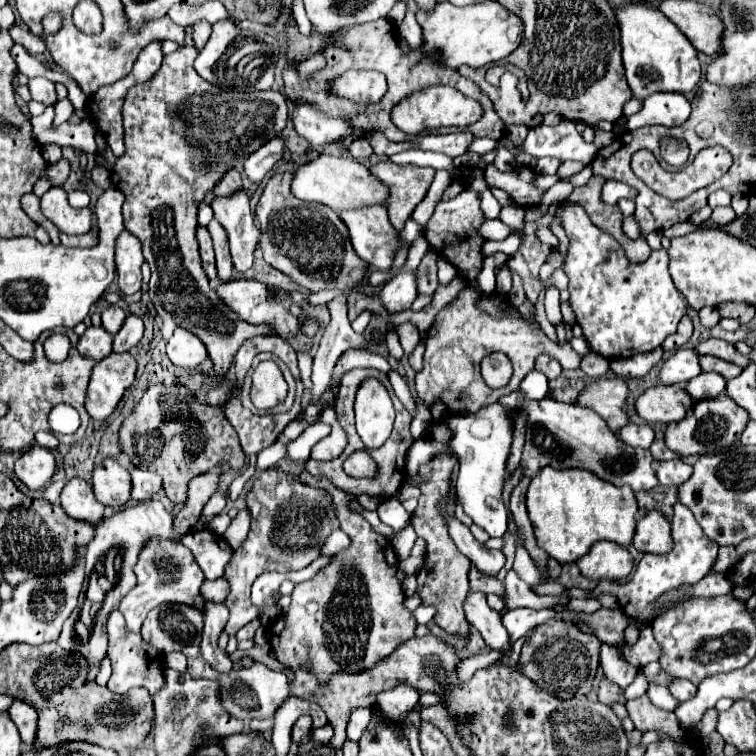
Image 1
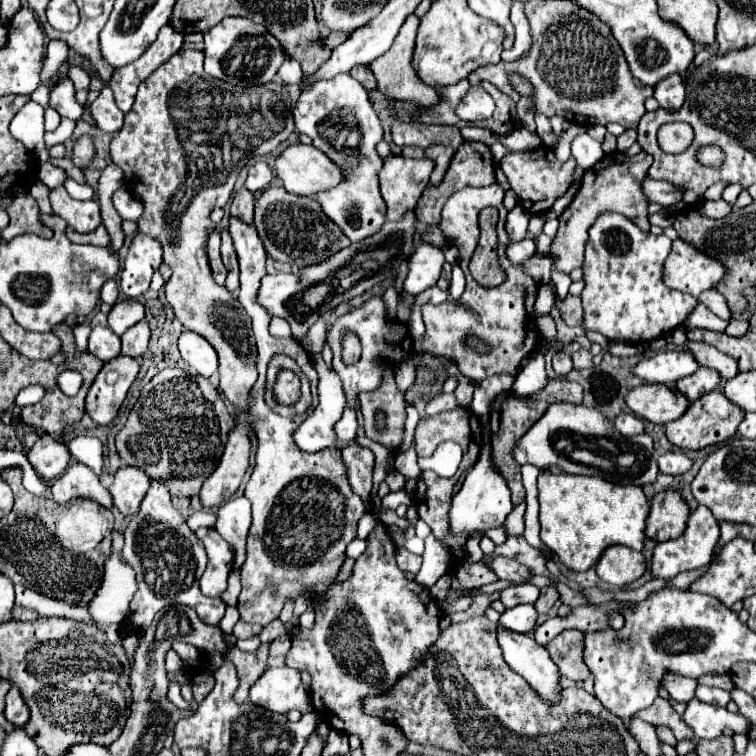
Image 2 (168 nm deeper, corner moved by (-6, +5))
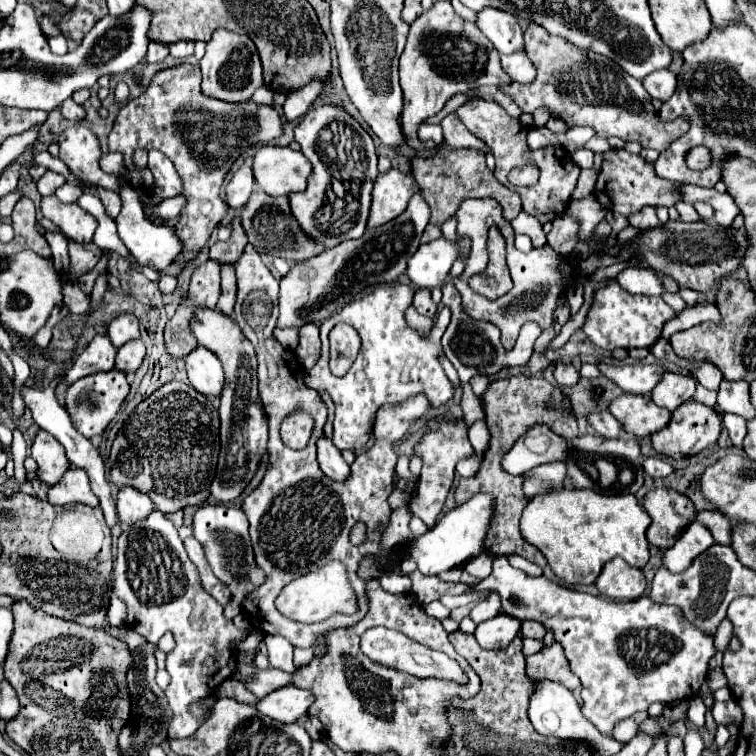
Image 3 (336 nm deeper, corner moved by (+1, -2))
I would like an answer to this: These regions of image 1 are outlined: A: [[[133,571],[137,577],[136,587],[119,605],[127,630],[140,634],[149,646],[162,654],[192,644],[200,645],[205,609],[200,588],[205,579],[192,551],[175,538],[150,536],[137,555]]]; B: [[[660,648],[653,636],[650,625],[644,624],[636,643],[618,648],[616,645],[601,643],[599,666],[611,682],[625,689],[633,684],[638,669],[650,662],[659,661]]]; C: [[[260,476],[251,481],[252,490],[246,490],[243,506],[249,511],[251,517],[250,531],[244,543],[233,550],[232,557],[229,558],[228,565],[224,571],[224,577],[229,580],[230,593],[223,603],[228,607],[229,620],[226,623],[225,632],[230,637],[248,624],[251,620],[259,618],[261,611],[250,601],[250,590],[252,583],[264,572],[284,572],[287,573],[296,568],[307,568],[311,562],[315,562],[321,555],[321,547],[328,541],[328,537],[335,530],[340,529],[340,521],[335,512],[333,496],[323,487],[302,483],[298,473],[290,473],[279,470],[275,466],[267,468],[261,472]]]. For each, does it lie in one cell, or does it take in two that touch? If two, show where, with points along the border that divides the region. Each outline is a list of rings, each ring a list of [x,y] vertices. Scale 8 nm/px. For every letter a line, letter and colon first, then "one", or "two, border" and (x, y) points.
A: two, border (202, 613), (185, 604), (174, 602), (161, 603), (145, 616), (140, 626), (140, 633)
B: two, border (621, 648), (621, 655), (638, 668)
C: one

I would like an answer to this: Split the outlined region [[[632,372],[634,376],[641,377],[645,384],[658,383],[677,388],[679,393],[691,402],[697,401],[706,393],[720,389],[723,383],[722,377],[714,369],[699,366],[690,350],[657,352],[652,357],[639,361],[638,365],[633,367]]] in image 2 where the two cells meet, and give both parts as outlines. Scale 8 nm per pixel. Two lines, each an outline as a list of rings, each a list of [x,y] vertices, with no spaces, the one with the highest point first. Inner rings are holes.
[[[690,350],[661,351],[652,357],[639,361],[633,367],[634,376],[641,377],[645,384],[658,383],[675,386],[676,382],[692,375],[699,369],[697,361]]]
[[[699,366],[699,369],[692,375],[682,377],[676,382],[675,388],[679,393],[687,397],[689,401],[697,401],[702,395],[711,393],[722,387],[722,377],[714,369],[707,369],[707,367]]]

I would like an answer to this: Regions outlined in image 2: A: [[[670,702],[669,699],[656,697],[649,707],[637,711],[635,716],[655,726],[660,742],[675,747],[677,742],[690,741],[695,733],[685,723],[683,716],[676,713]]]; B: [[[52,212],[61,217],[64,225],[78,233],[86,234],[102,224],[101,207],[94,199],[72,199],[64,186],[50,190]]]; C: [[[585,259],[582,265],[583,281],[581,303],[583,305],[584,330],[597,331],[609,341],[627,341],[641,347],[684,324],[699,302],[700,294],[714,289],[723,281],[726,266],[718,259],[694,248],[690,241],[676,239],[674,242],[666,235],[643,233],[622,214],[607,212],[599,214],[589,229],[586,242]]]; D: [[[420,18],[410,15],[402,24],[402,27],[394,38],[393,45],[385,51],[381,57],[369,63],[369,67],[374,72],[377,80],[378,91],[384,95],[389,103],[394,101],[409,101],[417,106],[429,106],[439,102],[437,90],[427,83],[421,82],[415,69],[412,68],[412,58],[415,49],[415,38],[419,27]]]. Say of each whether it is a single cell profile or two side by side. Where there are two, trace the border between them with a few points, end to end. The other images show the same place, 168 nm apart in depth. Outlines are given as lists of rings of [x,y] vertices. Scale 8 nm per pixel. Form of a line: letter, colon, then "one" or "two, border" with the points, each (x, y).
A: two, border (655, 726), (664, 724), (677, 741)
B: one
C: two, border (673, 242), (664, 262), (662, 279), (670, 287), (687, 292), (696, 298)
D: one

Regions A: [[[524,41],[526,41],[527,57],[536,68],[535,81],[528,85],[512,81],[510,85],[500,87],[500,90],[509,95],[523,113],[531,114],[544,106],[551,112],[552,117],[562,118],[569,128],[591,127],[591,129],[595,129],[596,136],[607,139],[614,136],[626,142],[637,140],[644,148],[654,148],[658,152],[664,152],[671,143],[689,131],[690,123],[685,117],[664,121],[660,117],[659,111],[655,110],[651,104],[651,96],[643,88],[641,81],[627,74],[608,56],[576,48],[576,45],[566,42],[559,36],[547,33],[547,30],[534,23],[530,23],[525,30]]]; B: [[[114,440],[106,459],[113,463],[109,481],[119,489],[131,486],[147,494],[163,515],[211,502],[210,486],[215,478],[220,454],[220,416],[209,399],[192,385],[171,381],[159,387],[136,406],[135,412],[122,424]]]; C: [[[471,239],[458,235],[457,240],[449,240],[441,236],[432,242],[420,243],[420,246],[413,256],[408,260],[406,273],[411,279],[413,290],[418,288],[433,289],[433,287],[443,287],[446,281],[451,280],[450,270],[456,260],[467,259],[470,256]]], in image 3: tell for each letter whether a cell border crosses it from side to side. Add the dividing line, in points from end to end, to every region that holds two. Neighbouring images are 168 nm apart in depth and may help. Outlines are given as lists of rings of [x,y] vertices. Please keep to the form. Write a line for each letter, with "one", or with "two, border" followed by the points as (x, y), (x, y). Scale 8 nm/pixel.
A: one
B: one
C: one

